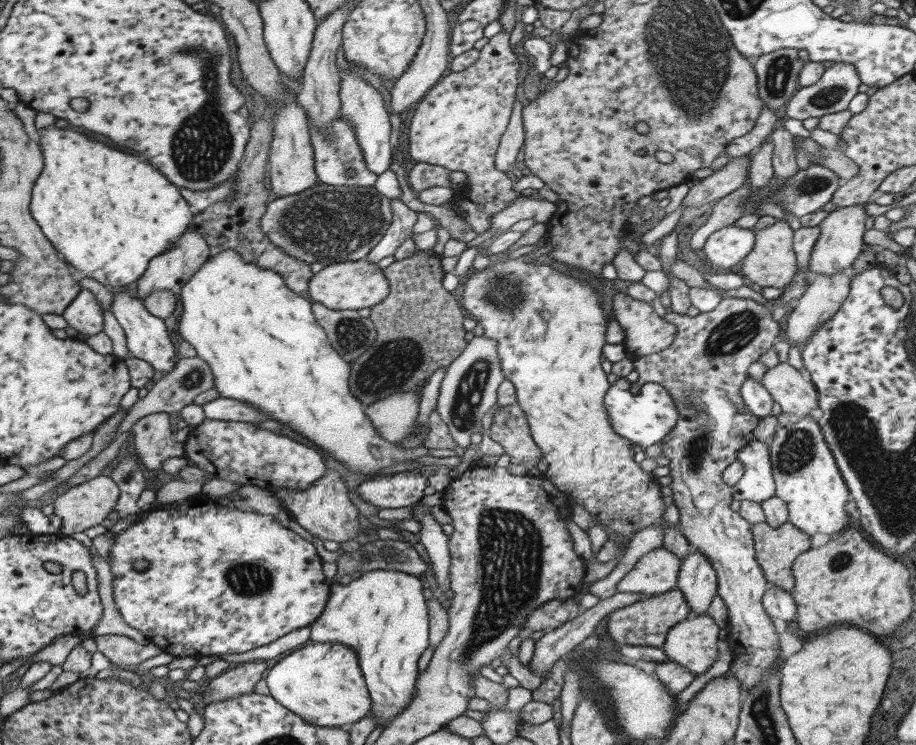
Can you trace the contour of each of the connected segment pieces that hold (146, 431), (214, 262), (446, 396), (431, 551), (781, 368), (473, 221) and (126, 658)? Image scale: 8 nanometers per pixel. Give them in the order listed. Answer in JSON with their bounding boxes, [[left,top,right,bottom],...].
[[132,412,184,474],[177,249,429,480],[434,335,503,448],[409,499,450,592],[761,362,818,419],[408,26,519,234],[94,635,162,668]]

